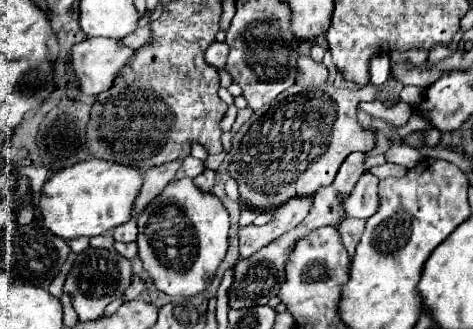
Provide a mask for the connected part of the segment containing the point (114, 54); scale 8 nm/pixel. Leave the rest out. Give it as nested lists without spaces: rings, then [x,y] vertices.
[[[86,38],[72,46],[70,64],[80,90],[88,96],[96,96],[112,86],[116,74],[124,68],[130,56],[132,50],[122,46],[118,40]]]

